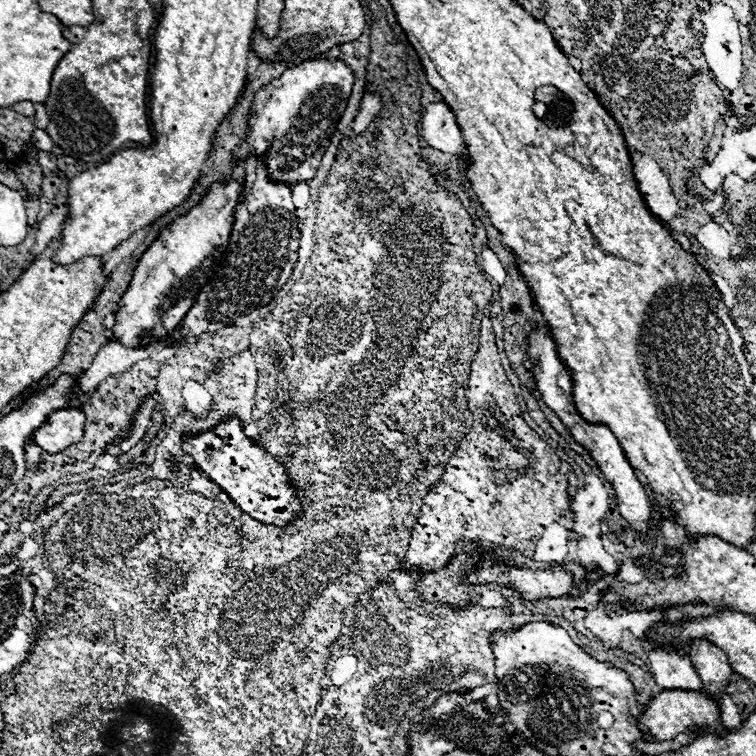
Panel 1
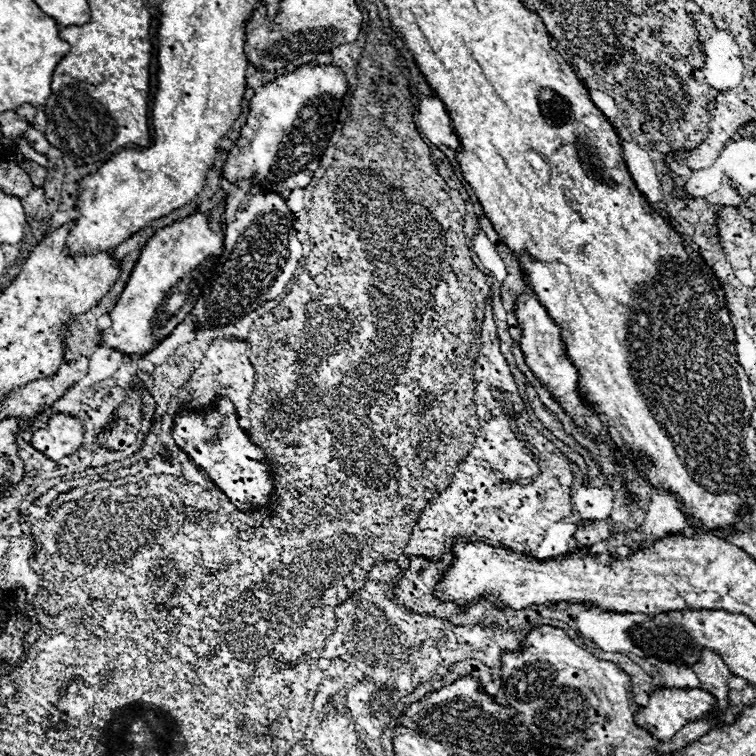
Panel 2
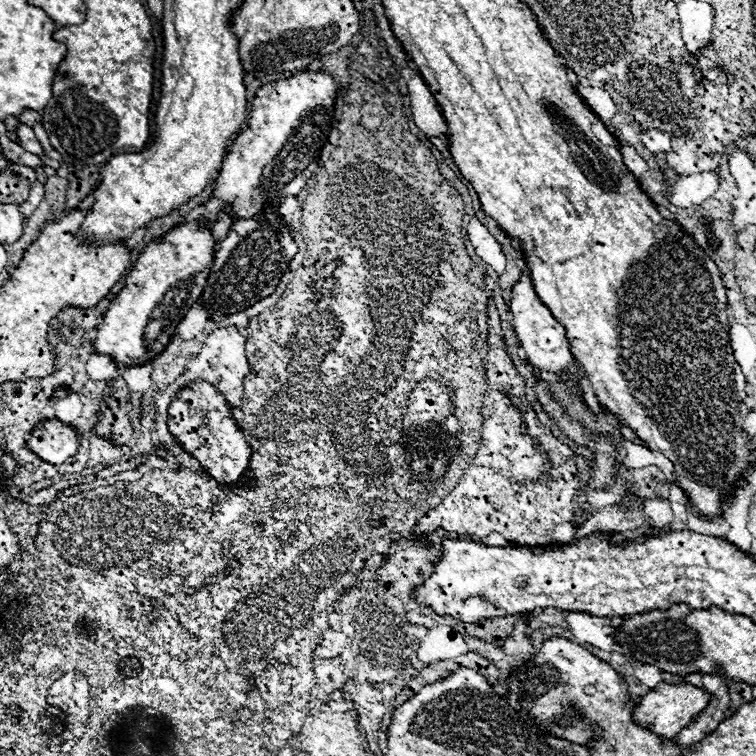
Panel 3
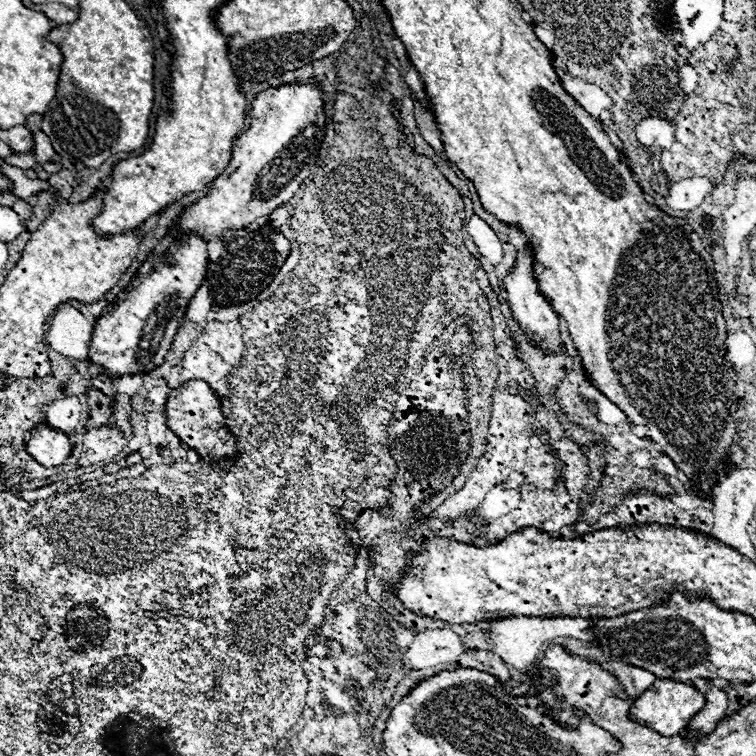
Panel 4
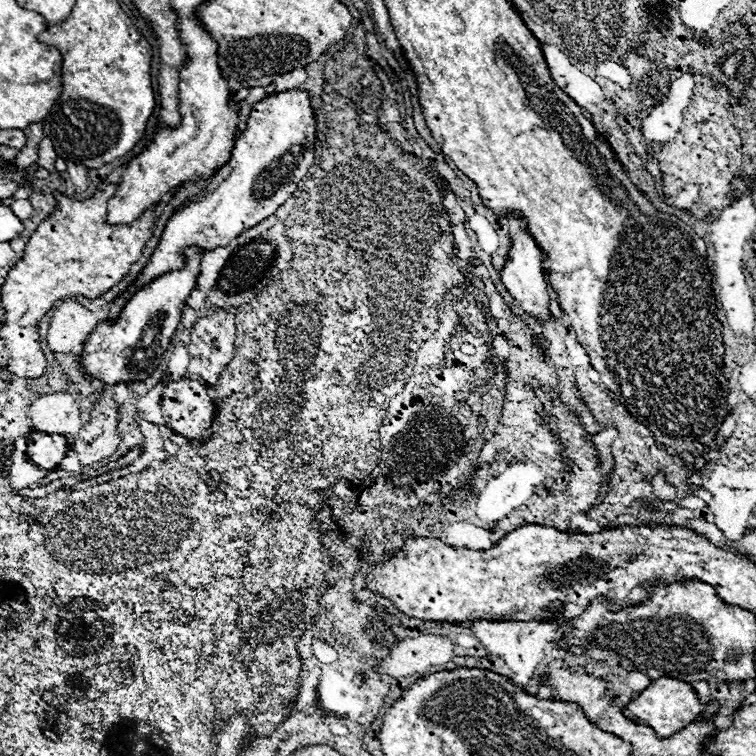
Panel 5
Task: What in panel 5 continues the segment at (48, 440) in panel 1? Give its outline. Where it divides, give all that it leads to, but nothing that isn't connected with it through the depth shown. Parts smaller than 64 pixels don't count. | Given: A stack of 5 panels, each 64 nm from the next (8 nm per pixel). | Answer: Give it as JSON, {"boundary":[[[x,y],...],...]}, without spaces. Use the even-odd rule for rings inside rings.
{"boundary":[[[32,430],[28,436],[26,456],[40,468],[46,470],[56,468],[60,460],[66,456],[66,450],[68,450],[68,442],[62,434],[46,434],[40,430]]]}

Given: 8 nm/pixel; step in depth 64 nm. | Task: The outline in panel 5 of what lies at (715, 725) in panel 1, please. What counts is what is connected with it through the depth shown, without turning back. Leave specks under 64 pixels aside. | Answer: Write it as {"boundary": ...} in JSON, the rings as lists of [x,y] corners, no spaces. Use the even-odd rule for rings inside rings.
{"boundary":[[[654,680],[646,690],[638,694],[638,698],[628,702],[622,710],[622,714],[628,720],[654,728],[656,734],[662,738],[668,738],[674,732],[680,732],[682,728],[692,724],[700,712],[702,712],[702,698],[694,692],[690,684],[680,684],[680,680]]]}

